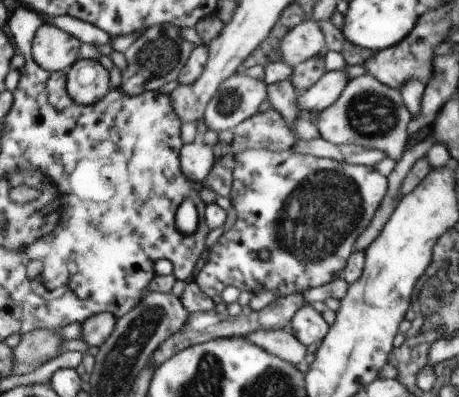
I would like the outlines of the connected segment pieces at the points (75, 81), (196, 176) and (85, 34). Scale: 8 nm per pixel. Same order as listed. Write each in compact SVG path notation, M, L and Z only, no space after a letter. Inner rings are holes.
M81 58L66 74L68 94L80 105L95 105L110 92L109 71L98 60Z
M194 141L184 144L179 162L182 164L183 173L192 179L192 182L200 184L202 180L206 180L206 176L214 166L214 154L210 146L196 144Z
M70 15L54 16L48 18L47 21L67 31L74 38L80 39L82 44L94 44L97 47L100 44L106 44L110 40L109 34L102 30L102 28L98 28L98 26L90 22L84 22L84 20L74 18Z

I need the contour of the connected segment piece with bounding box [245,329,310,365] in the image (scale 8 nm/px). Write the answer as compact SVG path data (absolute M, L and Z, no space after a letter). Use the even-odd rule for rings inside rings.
M290 329L284 330L256 330L245 336L252 344L264 348L270 354L278 356L291 364L297 365L304 359L310 359L304 346Z

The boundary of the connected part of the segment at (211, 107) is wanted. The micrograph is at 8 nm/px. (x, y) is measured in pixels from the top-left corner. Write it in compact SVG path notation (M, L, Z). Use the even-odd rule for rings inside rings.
M234 73L220 86L207 105L204 122L217 133L233 130L260 110L264 102L264 81L259 77Z

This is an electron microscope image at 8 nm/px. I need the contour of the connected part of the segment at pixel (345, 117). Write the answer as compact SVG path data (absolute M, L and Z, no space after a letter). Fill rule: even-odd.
M361 75L348 81L340 98L319 112L316 126L324 140L336 145L356 144L372 150L380 150L398 162L409 147L412 135L408 126L412 122L411 111L399 89L392 88L372 75Z

